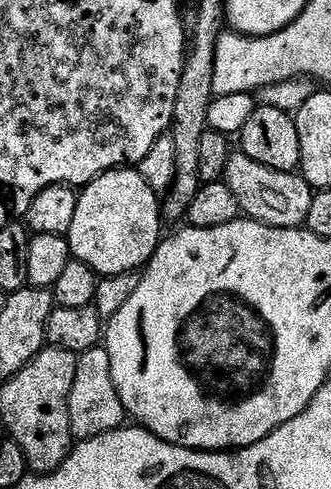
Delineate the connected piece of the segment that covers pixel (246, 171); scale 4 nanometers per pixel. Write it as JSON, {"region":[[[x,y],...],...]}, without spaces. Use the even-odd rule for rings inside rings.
{"region":[[[240,151],[231,152],[224,182],[236,197],[241,212],[249,220],[270,225],[273,229],[297,229],[305,226],[308,207],[312,207],[315,190],[297,172],[272,171]]]}

